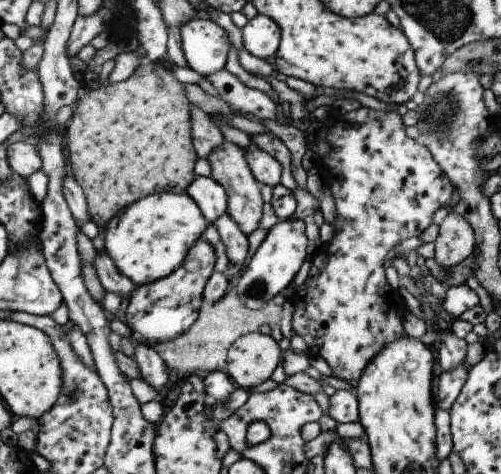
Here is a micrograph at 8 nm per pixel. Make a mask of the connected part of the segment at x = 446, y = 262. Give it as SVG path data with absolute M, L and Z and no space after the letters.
M447 213L437 230L433 240L433 258L437 266L445 269L454 267L474 252L472 228L459 215Z

